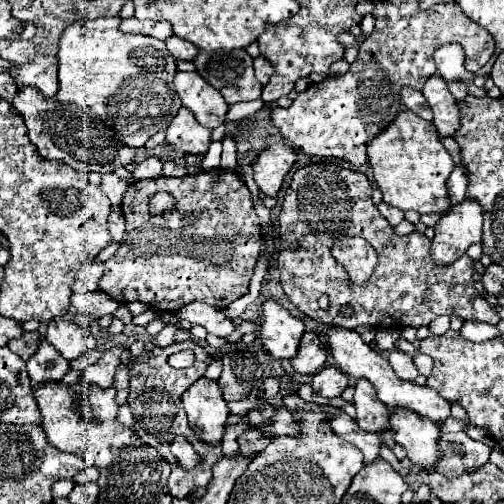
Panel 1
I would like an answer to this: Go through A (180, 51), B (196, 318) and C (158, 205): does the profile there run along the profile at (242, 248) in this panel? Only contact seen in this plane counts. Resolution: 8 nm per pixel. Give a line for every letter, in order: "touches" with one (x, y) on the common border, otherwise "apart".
A: apart
B: touches (202, 302)
C: touches (166, 209)

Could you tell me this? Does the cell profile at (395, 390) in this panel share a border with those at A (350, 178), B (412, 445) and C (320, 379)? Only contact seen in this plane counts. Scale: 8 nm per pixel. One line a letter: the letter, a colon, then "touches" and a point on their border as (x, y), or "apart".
A: touches (342, 326)
B: touches (417, 415)
C: touches (342, 371)

